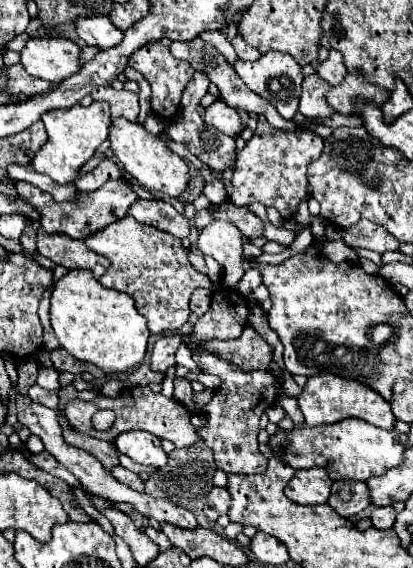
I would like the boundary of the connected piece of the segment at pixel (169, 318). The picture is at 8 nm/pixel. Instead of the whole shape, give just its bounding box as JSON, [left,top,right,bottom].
[85,216,213,334]

